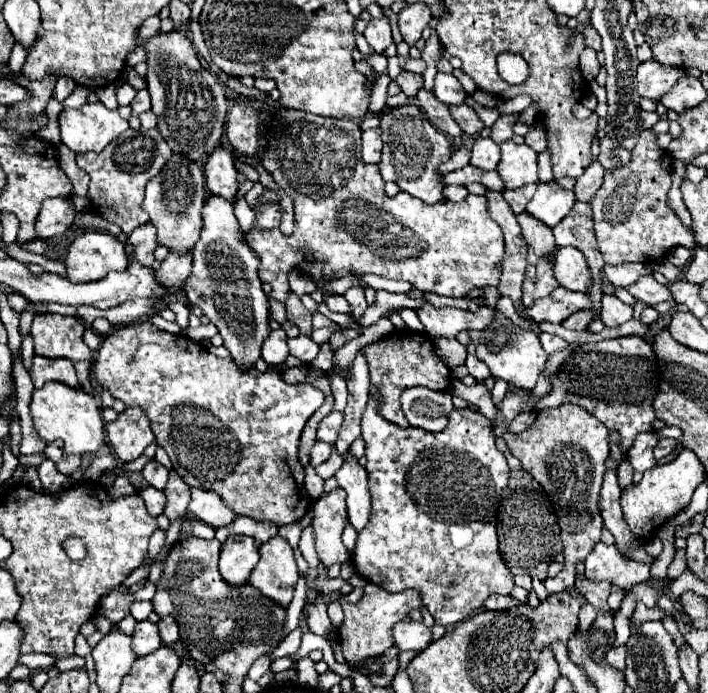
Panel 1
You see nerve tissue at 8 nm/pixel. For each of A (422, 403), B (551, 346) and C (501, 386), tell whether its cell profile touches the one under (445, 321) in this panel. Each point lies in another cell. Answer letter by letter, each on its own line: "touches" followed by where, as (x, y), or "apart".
A: apart
B: apart
C: apart

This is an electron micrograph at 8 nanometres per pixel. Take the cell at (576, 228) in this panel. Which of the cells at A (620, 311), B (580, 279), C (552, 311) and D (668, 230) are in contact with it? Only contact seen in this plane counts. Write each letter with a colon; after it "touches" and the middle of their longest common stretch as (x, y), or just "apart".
A: touches (601, 302)
B: touches (586, 262)
C: touches (591, 301)
D: touches (594, 233)

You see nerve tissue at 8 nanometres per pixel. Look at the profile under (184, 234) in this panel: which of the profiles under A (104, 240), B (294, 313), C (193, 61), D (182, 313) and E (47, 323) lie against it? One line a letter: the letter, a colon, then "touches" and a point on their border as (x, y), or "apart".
A: apart
B: apart
C: touches (188, 157)
D: apart
E: apart

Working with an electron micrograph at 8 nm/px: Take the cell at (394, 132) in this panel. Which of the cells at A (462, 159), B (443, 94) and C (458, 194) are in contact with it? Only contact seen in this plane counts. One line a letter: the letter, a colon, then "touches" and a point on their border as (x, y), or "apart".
A: touches (441, 165)
B: apart
C: touches (443, 194)

